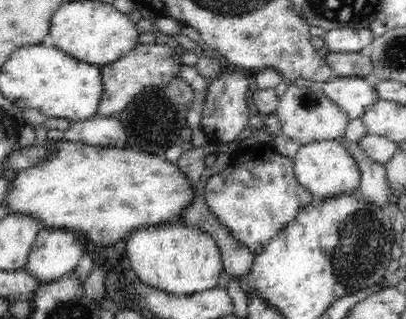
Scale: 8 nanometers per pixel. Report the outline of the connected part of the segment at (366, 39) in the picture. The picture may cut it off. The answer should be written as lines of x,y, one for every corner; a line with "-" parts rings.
335,28
325,30
322,37
329,51
337,53
368,51
371,42
375,39
370,28

